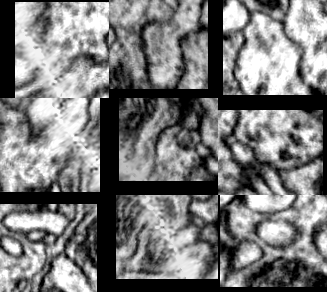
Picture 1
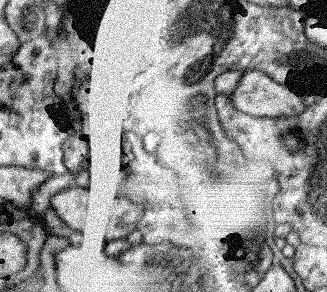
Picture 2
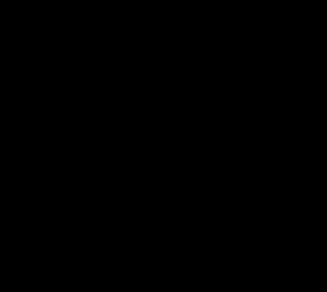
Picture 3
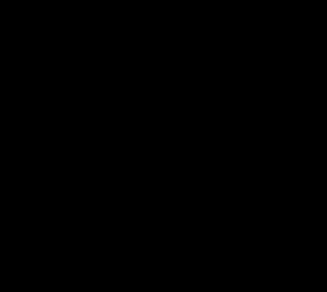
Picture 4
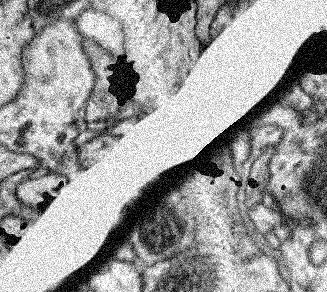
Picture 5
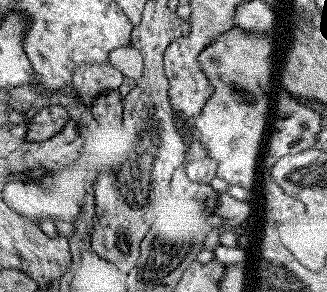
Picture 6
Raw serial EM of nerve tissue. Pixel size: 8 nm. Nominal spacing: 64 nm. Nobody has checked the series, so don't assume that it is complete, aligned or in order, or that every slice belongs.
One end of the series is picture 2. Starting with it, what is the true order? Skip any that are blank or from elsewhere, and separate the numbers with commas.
2, 5, 1, 6

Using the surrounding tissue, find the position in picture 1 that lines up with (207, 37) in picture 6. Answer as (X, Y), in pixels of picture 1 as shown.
(181, 18)

